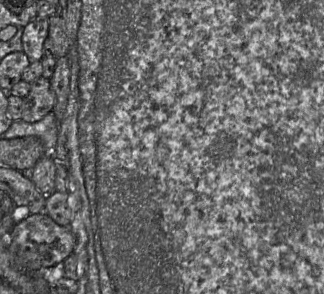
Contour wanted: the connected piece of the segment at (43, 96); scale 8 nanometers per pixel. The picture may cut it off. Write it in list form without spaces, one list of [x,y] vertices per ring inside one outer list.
[[[43,76],[31,83],[31,89],[25,98],[22,120],[28,123],[38,122],[53,111],[56,96],[51,81]]]

